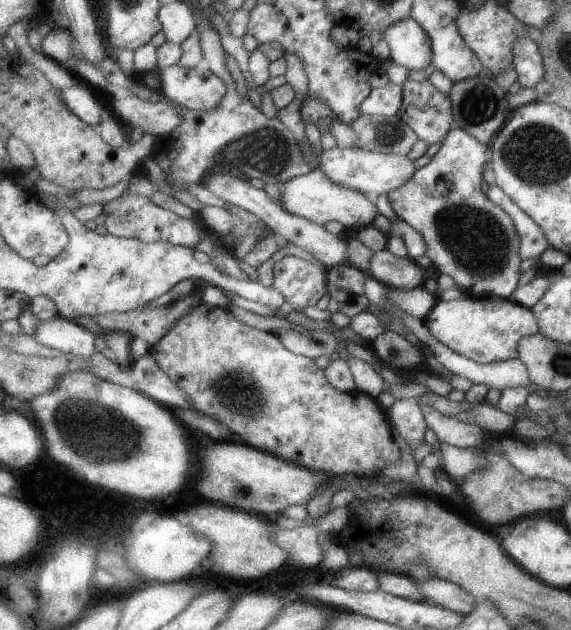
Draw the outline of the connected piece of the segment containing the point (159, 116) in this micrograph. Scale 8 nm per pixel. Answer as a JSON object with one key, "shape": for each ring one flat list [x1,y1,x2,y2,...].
{"shape":[[132,95,122,99,112,99,112,102,115,114,127,126,141,129,144,134,149,133,154,137,162,137,175,130,183,120,176,106,165,101,150,102]]}

